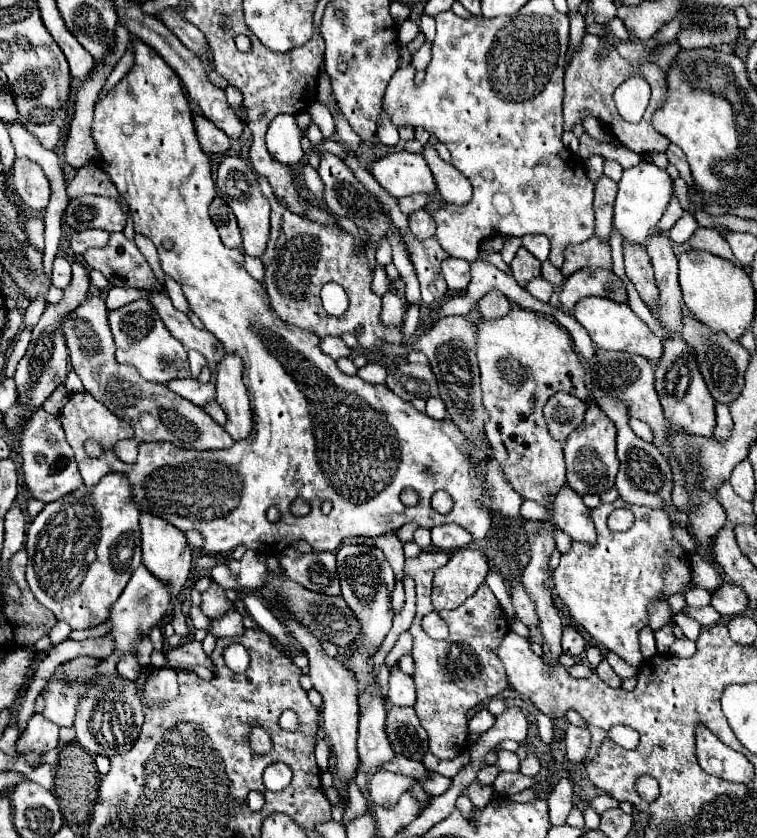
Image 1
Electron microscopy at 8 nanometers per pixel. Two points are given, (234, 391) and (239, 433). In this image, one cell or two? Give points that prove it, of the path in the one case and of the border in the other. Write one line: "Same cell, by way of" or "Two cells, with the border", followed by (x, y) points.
Same cell, by way of (243, 415)

